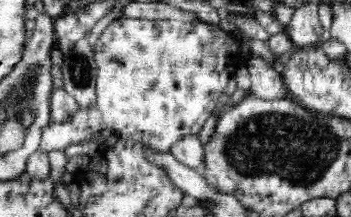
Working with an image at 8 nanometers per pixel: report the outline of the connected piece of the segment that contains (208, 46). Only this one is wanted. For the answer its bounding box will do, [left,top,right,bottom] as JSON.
[40,16,241,152]

